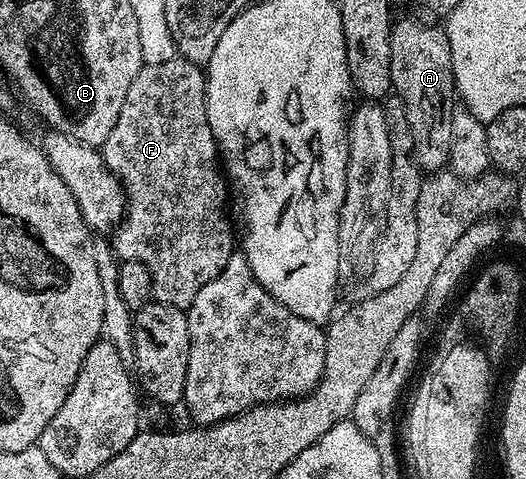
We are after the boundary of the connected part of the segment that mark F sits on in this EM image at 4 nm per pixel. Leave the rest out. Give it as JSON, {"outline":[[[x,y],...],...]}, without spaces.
{"outline":[[[175,55],[164,63],[143,64],[141,71],[132,79],[132,87],[128,87],[128,96],[124,98],[124,107],[120,107],[120,115],[116,119],[116,127],[108,131],[108,139],[100,147],[104,163],[118,176],[122,189],[126,193],[126,212],[120,224],[113,230],[112,248],[119,262],[139,261],[148,267],[148,275],[152,275],[153,300],[161,305],[171,305],[177,309],[189,309],[192,299],[196,299],[200,287],[212,283],[220,271],[224,271],[224,263],[236,252],[236,233],[230,230],[230,221],[226,218],[228,209],[228,185],[224,180],[224,170],[220,164],[218,145],[212,135],[212,127],[208,127],[208,111],[206,110],[206,74],[203,66],[189,61],[187,57]]]}

